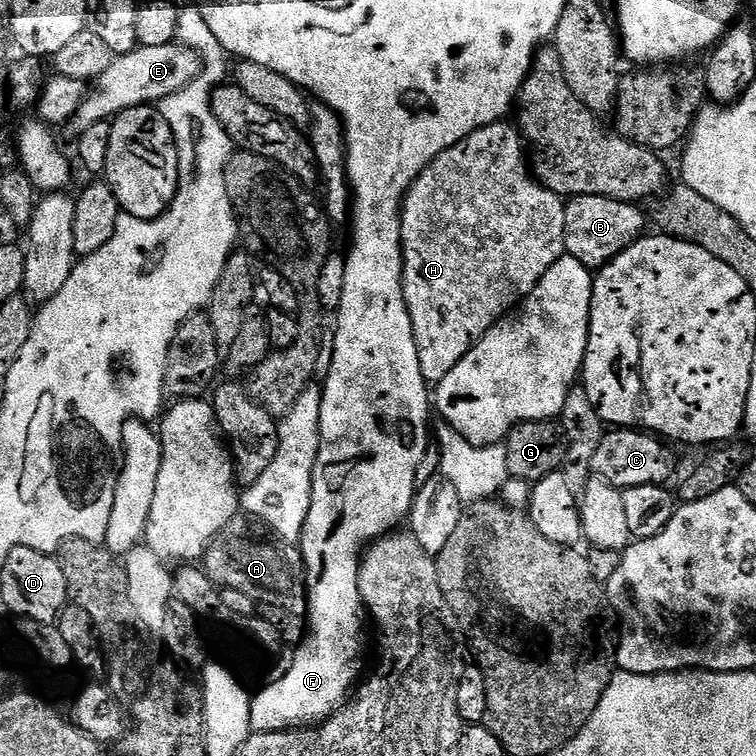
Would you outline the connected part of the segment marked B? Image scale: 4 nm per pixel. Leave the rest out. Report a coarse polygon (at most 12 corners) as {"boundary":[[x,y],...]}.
{"boundary":[[565,203],[564,251],[589,270],[645,235],[636,204]]}

